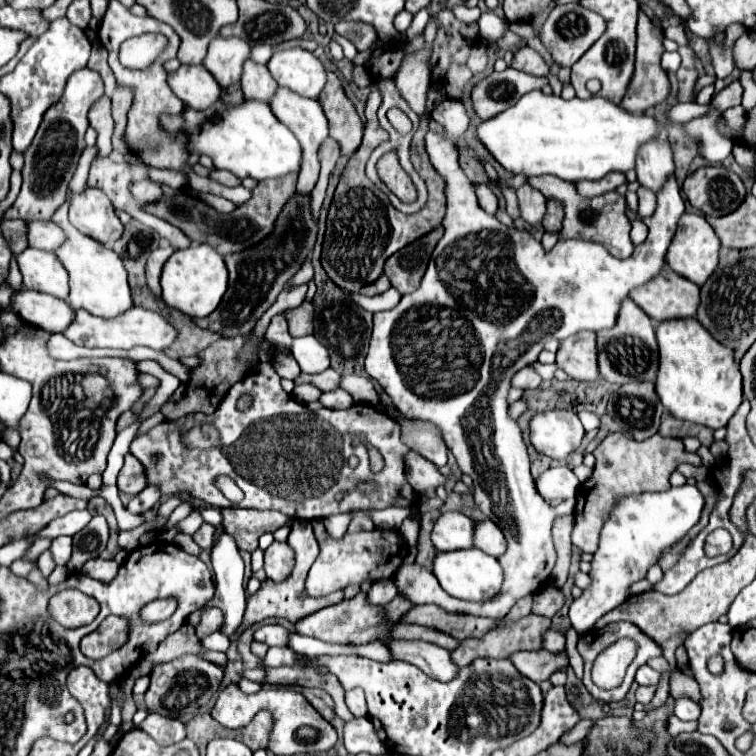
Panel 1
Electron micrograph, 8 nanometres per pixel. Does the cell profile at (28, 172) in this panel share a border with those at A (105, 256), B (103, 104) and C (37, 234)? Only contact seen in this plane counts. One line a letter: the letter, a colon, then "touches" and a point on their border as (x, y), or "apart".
A: touches (59, 208)
B: touches (90, 109)
C: touches (40, 220)

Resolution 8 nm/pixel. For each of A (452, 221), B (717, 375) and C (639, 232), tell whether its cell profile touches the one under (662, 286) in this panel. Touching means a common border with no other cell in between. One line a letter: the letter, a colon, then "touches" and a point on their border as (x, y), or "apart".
A: touches (646, 281)
B: touches (676, 319)
C: apart

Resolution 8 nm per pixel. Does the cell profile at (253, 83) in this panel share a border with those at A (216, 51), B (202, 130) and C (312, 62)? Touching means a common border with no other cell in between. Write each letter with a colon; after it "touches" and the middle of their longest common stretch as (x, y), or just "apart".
A: touches (242, 70)
B: touches (257, 100)
C: touches (272, 76)

